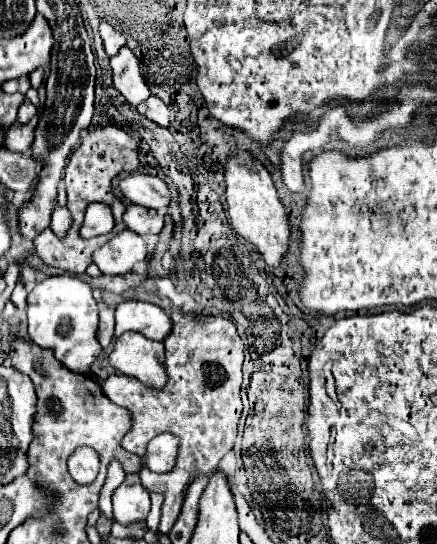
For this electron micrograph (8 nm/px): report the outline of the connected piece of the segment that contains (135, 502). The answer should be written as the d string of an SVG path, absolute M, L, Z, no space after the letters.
M127 474L123 484L113 492L113 518L119 524L135 524L147 518L149 492L141 486L137 474Z

